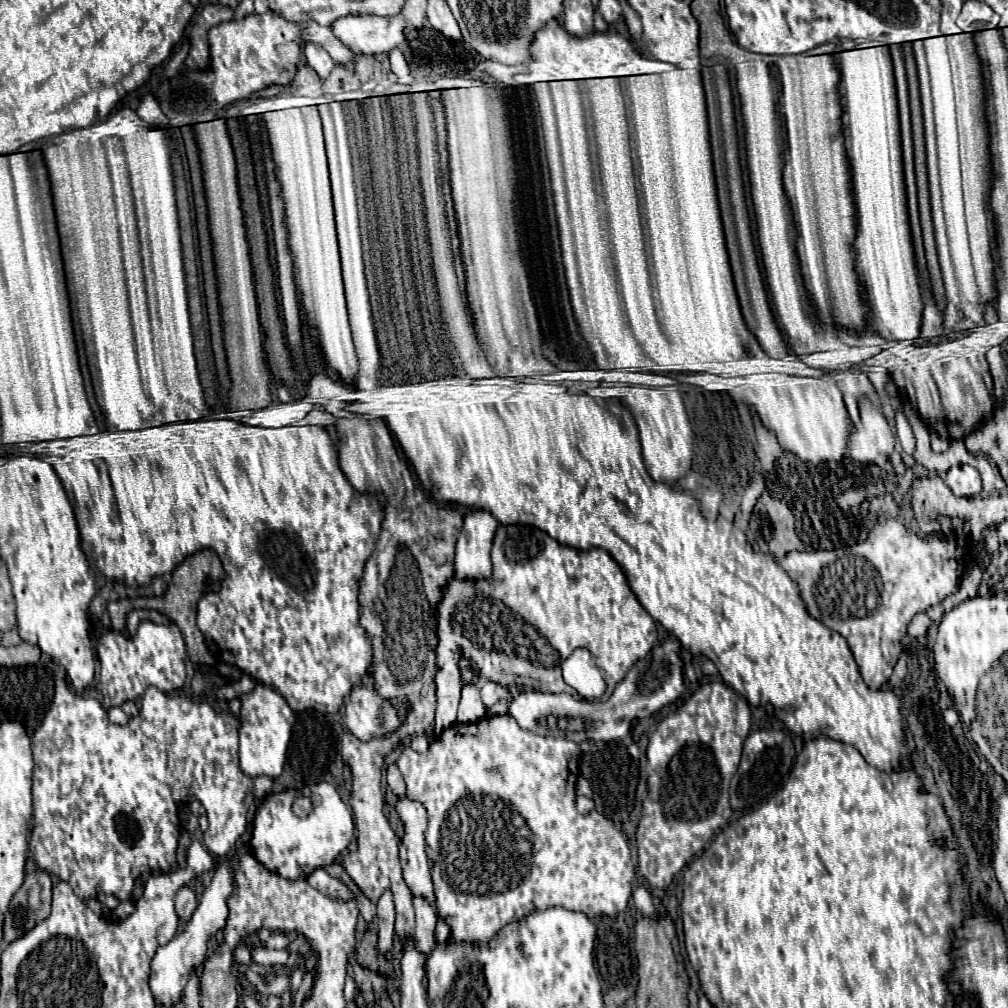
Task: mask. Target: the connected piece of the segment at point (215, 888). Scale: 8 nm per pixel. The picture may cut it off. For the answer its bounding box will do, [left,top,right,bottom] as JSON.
[149,857,237,1007]

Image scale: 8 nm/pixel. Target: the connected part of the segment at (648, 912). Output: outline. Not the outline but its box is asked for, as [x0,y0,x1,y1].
[633,887,657,919]

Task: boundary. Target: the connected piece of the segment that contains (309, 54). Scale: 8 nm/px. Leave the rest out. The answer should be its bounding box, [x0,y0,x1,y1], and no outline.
[303,43,335,79]

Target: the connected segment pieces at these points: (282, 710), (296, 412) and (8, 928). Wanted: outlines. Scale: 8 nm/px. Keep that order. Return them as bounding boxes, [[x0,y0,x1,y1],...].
[[239,685,295,779],[241,399,313,427],[5,869,53,943]]

